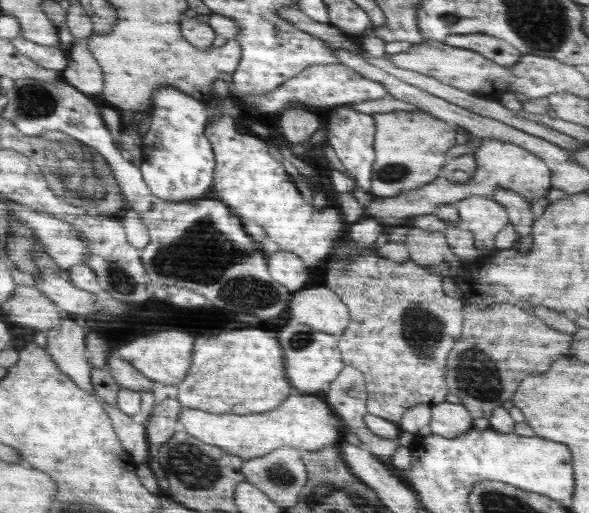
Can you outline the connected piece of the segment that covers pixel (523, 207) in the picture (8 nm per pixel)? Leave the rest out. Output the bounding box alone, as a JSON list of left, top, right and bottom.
[493,188,535,237]

